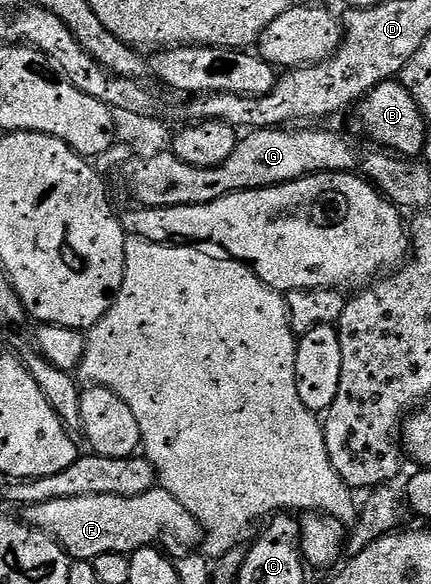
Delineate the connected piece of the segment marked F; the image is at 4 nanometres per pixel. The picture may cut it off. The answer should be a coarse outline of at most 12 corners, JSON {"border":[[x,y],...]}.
{"border":[[171,493],[88,495],[24,508],[73,561],[170,539],[197,519]]}

